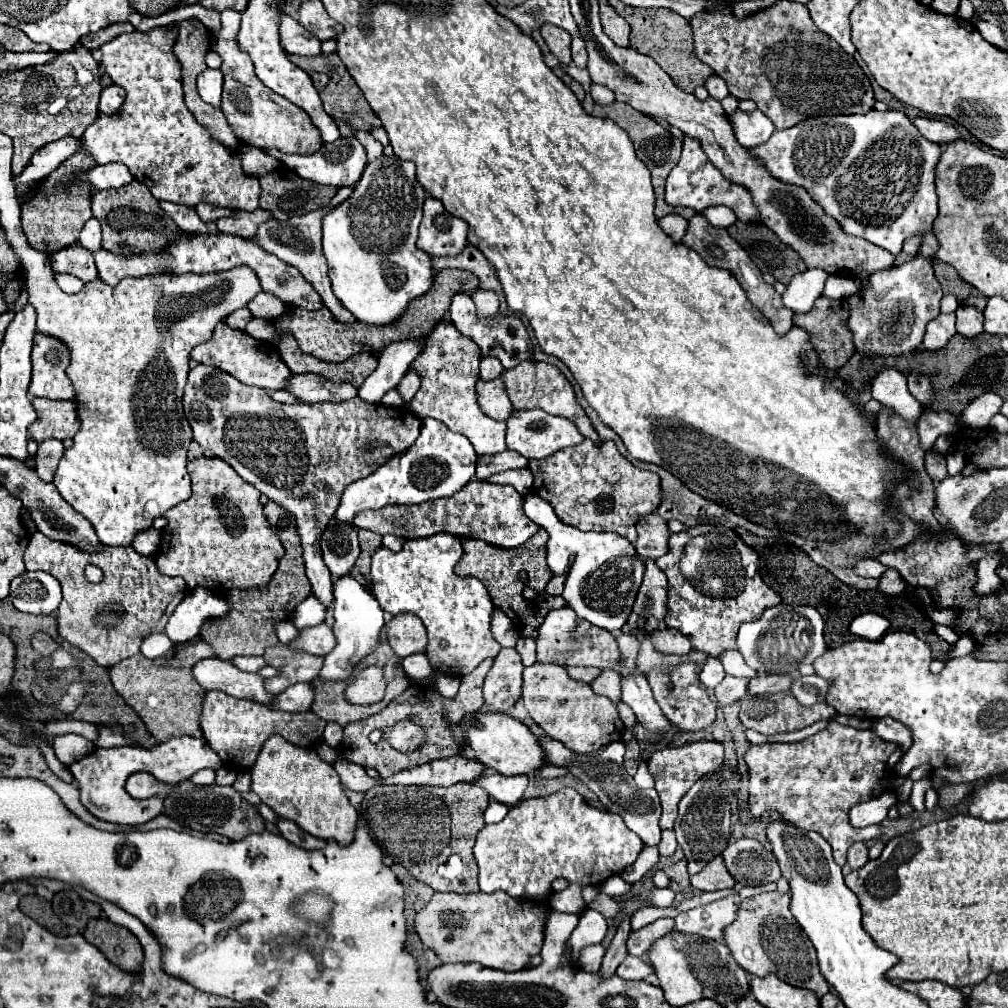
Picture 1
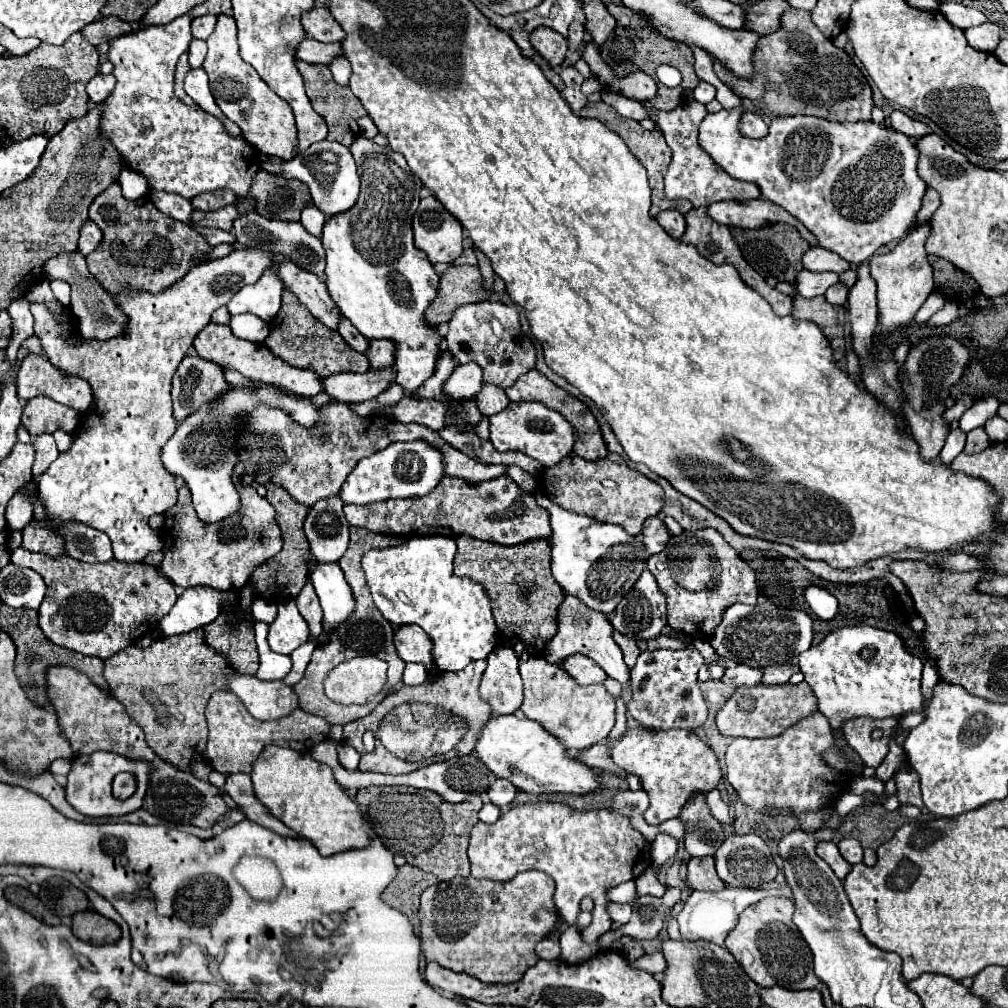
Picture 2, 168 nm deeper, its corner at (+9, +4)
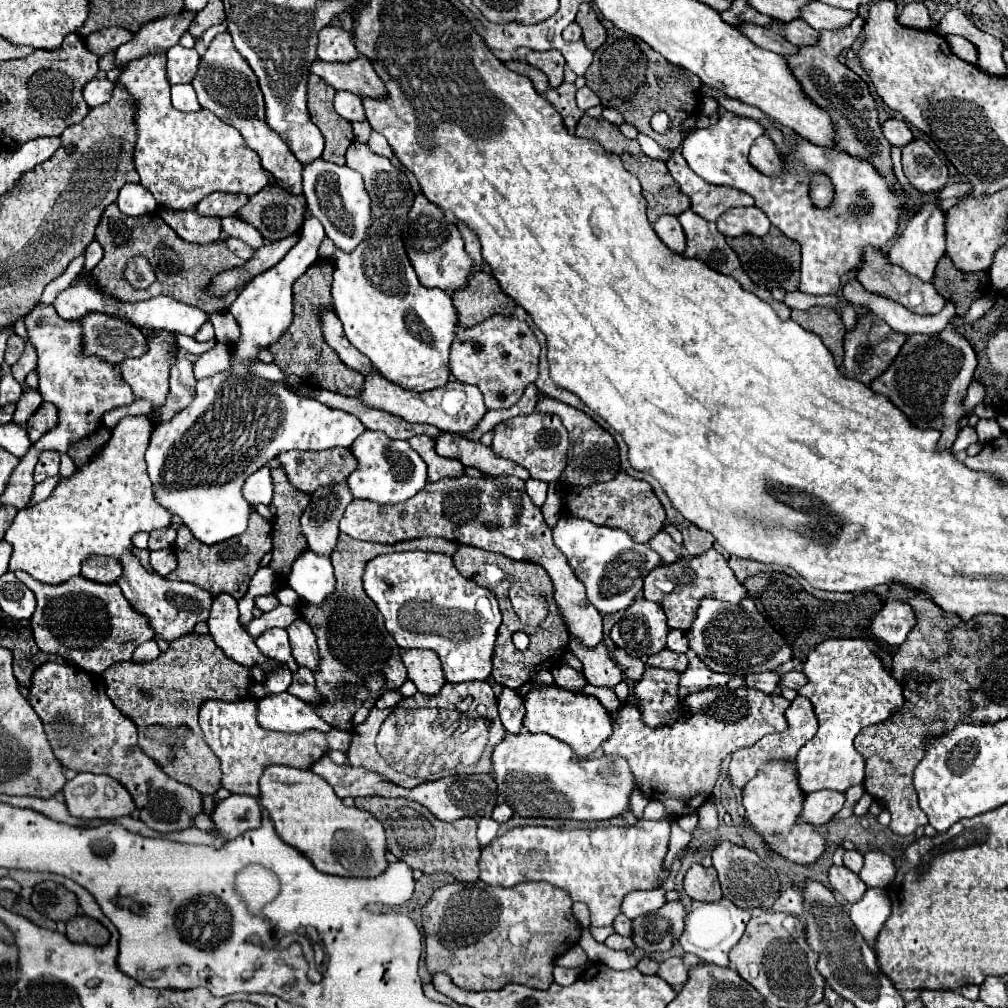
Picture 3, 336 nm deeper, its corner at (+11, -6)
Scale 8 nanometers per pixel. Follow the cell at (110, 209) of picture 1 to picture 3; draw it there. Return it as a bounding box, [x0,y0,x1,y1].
[92,204,244,314]

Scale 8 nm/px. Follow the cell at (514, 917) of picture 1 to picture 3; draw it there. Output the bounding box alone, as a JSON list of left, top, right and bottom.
[422,882,580,990]

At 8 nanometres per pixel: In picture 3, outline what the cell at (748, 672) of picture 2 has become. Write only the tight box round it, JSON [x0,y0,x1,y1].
[746,670,780,694]

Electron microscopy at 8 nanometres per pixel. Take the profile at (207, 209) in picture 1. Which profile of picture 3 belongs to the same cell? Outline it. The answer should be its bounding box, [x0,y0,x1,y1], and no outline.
[198,192,248,216]

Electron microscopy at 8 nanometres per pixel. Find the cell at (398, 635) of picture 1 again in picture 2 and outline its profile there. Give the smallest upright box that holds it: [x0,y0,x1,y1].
[394,626,434,670]

